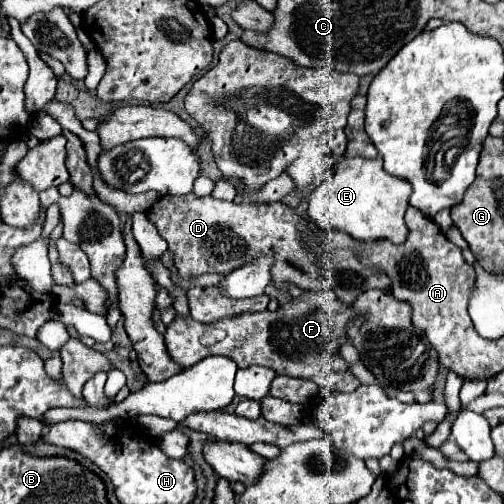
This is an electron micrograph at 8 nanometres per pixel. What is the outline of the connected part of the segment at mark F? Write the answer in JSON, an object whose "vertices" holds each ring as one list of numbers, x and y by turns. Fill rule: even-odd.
{"vertices":[[304,291,298,299,280,305,276,311,266,309,256,313,242,313,218,319,214,323,198,323,192,319,192,315,188,317,176,315,176,319,166,327,164,339,172,359,186,369,210,355,224,355,232,359,240,369,246,369,250,365,262,365,274,369,278,375,300,377,300,379,326,379,332,373,332,357,338,357,340,347,348,343,346,329,358,315,360,313,350,309,350,305,340,303,334,291]]}

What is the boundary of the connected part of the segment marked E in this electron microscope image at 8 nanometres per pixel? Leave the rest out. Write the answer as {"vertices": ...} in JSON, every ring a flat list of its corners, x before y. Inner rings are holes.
{"vertices":[[344,157,336,165,334,175,318,185,312,191,312,197,308,197,308,217,328,233,342,231,364,243,388,239,398,245,404,243,408,235,404,213,408,209,410,195,412,185,400,177,388,175,380,157]]}

